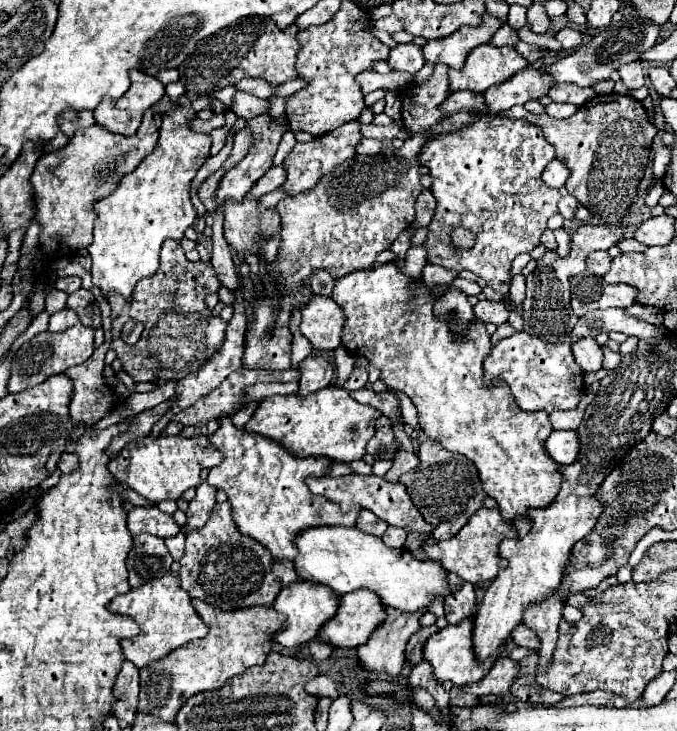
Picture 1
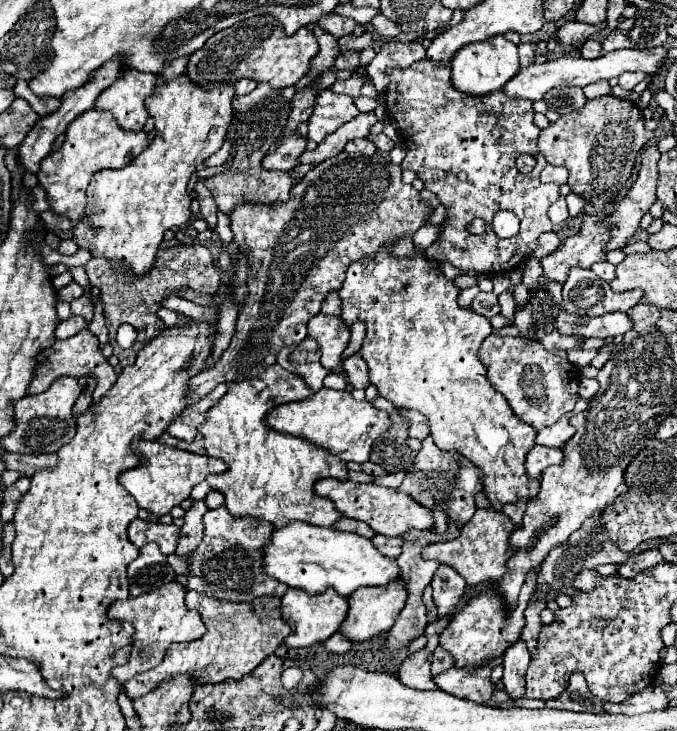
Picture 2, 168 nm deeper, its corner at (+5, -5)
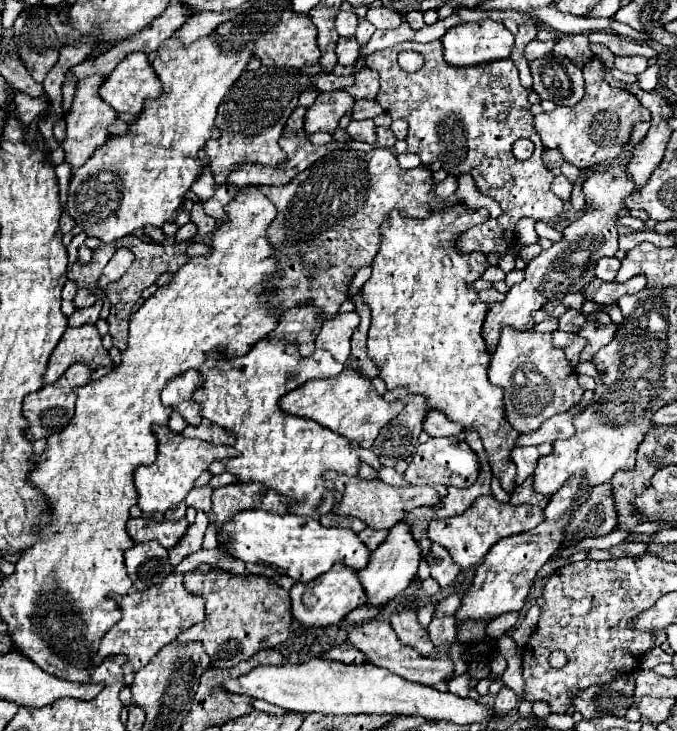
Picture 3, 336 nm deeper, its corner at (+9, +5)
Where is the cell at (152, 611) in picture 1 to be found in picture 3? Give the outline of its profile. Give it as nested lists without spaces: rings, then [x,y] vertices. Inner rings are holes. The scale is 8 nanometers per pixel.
[[[168,574],[162,584],[150,586],[144,592],[118,596],[116,600],[122,608],[122,620],[104,634],[96,654],[100,660],[110,654],[128,656],[124,672],[138,672],[150,662],[152,656],[162,650],[162,646],[170,644],[180,632],[204,620],[204,598],[186,592],[182,586],[182,574]]]

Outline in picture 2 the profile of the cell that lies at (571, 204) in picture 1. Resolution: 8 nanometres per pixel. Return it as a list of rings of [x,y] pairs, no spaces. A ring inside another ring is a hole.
[[[560,196],[560,198],[550,206],[550,220],[552,220],[554,224],[560,224],[560,222],[564,222],[566,218],[568,218],[566,200],[564,200],[564,196]]]

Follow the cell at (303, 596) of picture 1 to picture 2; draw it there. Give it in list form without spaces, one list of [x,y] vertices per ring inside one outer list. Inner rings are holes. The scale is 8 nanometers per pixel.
[[[288,588],[288,592],[282,596],[282,616],[284,616],[284,620],[288,620],[292,632],[290,632],[288,640],[284,640],[284,642],[290,648],[304,648],[304,646],[324,642],[340,630],[346,614],[348,614],[348,598],[340,596],[334,588],[328,588],[326,592],[316,594],[316,596]]]

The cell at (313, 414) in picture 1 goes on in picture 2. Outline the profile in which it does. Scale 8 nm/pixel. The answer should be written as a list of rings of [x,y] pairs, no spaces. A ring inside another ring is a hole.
[[[320,388],[312,398],[306,398],[302,402],[288,402],[282,406],[276,406],[266,416],[268,426],[272,426],[278,432],[300,436],[308,442],[322,444],[322,448],[334,452],[344,462],[366,462],[370,458],[372,444],[380,434],[384,434],[392,420],[386,412],[374,408],[370,402],[354,400],[350,390],[328,390]]]

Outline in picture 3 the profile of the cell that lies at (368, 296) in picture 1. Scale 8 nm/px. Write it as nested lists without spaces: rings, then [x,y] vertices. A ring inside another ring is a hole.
[[[452,206],[444,210],[434,210],[430,218],[406,218],[396,210],[382,224],[382,244],[374,258],[372,276],[362,286],[362,298],[372,310],[372,324],[368,330],[368,356],[380,368],[380,378],[386,382],[388,390],[404,388],[408,394],[420,394],[426,398],[428,406],[446,414],[448,420],[460,424],[464,432],[476,430],[482,438],[486,454],[490,456],[492,474],[500,480],[504,492],[516,488],[516,466],[510,462],[510,452],[520,436],[512,430],[510,422],[504,420],[504,390],[492,386],[486,372],[490,366],[488,344],[482,338],[482,324],[488,312],[488,304],[478,300],[472,282],[488,268],[484,254],[458,254],[454,250],[456,238],[490,218],[488,210],[468,210],[462,206]]]

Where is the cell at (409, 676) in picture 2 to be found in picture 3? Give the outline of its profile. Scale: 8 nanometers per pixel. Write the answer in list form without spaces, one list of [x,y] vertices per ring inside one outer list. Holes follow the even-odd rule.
[[[404,610],[400,614],[392,614],[390,622],[392,622],[392,628],[398,634],[400,642],[404,642],[406,646],[412,646],[422,656],[428,656],[434,650],[434,644],[428,636],[428,630],[418,624],[414,610]]]

